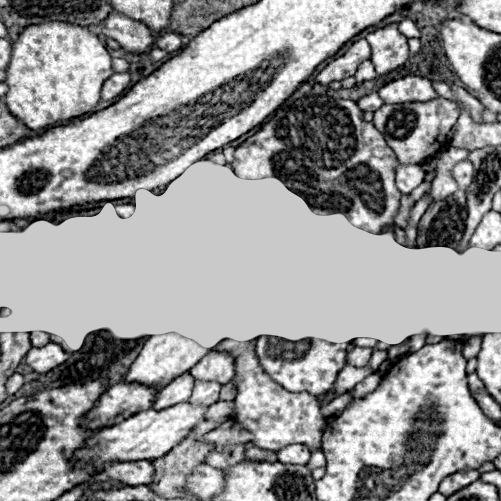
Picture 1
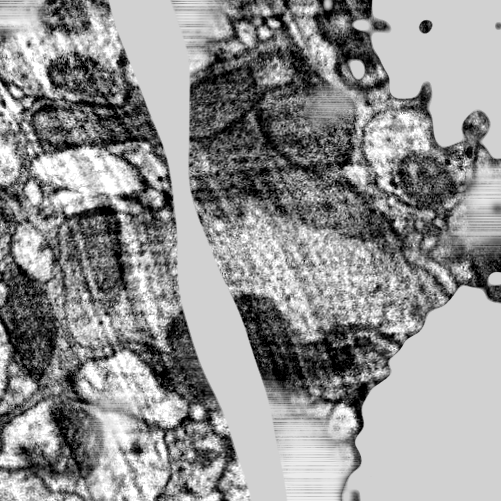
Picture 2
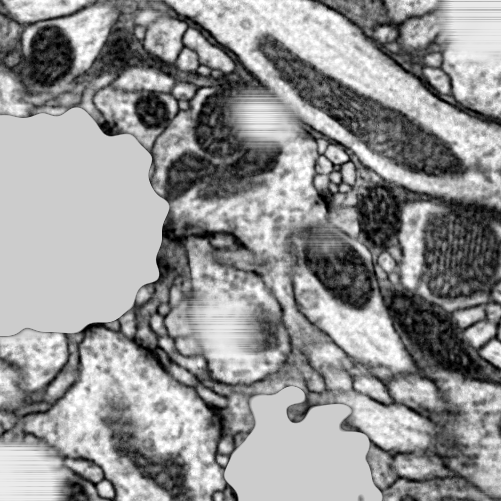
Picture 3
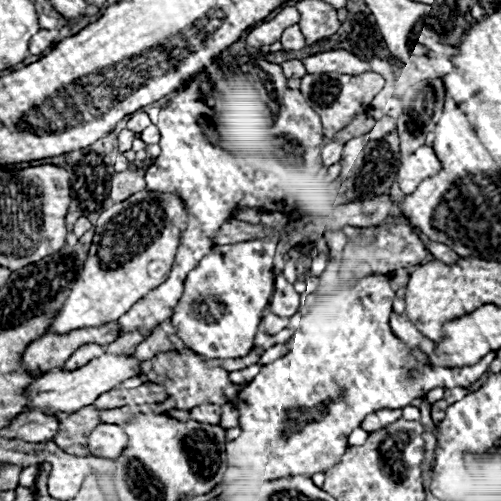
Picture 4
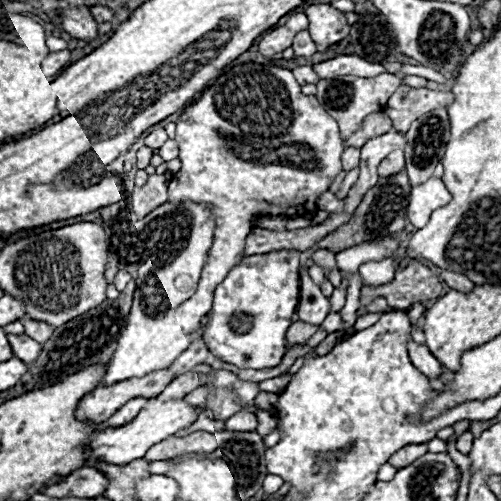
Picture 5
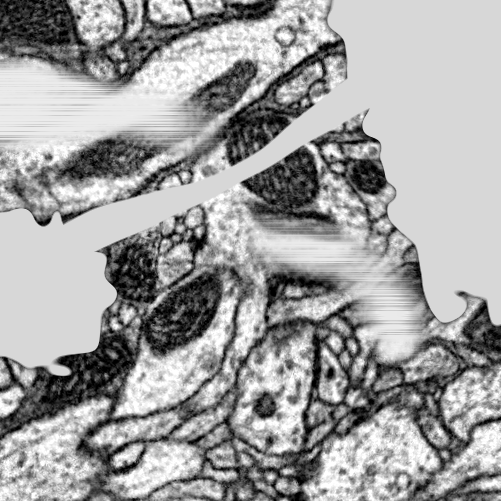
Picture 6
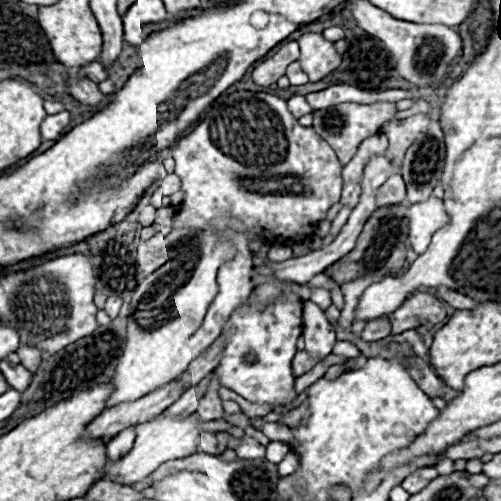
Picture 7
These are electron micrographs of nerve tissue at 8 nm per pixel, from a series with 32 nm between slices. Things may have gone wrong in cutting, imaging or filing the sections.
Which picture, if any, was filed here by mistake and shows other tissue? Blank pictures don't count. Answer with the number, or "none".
2

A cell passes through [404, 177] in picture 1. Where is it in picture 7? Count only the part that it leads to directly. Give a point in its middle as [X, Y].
[352, 193]

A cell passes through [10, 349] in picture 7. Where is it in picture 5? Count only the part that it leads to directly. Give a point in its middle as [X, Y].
[7, 310]

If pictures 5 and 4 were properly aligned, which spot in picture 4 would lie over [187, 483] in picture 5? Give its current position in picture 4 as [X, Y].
[133, 434]

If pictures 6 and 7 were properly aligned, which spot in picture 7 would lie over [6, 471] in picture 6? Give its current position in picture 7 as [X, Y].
[5, 471]

